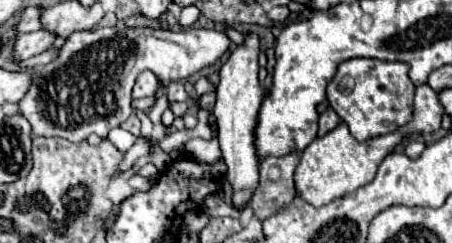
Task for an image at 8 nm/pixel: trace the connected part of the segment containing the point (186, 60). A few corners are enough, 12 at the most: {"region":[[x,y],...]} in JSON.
{"region":[[221,30],[75,32],[27,70],[33,136],[105,138],[131,88],[217,62]]}

